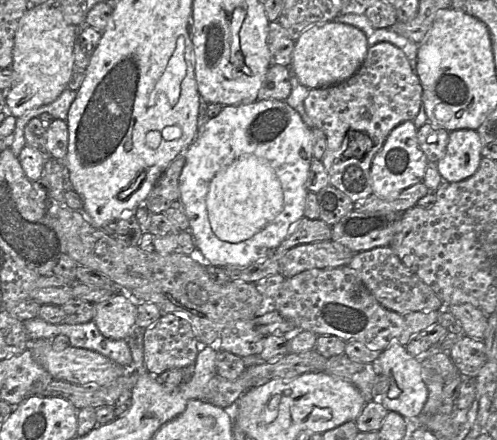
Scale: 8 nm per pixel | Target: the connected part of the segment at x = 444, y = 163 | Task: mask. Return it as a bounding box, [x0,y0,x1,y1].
[437,129,481,182]

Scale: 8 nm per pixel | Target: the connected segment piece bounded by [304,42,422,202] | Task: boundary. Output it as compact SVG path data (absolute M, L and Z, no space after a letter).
M389 42L369 46L361 67L349 79L335 85L310 89L304 108L315 128L322 130L327 139L327 148L321 161L328 174L329 184L347 195L352 202L371 195L371 166L374 157L397 125L414 120L421 104L422 87L417 74L412 70L405 53Z

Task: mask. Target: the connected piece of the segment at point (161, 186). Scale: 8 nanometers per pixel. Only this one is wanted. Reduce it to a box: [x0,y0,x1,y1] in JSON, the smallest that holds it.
[143,155,184,214]

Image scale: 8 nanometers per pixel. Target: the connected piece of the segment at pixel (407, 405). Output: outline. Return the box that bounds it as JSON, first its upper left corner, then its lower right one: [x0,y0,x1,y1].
[372,343,428,419]

